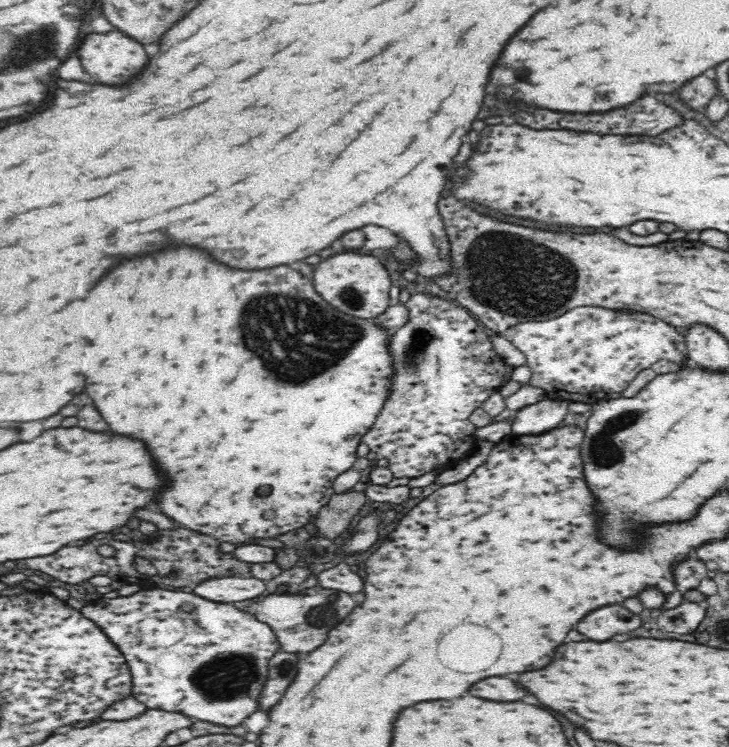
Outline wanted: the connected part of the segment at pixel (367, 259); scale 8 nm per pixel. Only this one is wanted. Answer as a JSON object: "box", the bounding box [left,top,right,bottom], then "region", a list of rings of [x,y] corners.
{"box":[314,252,393,320],"region":[[[344,252],[322,260],[314,268],[314,286],[334,308],[350,316],[375,320],[390,304],[388,292],[393,283],[388,271],[385,263],[376,256]]]}

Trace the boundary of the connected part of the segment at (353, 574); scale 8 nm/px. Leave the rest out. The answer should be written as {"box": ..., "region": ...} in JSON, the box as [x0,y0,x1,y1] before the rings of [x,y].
{"box":[316,563,364,592],"region":[[[345,563],[319,572],[316,575],[316,586],[327,590],[342,590],[342,592],[360,592],[364,586],[364,581],[352,566]]]}

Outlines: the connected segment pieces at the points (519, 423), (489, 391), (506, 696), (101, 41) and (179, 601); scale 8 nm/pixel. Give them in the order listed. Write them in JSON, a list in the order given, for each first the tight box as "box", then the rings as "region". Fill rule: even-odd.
[{"box":[512,399,570,435],"region":[[[545,399],[537,404],[521,408],[515,415],[512,433],[536,435],[556,428],[568,414],[570,401]]]},{"box":[361,292,512,478],"region":[[[424,292],[411,295],[405,305],[409,310],[408,322],[397,328],[389,346],[395,368],[392,394],[361,442],[370,451],[376,452],[378,458],[388,460],[394,477],[416,478],[432,470],[440,474],[476,450],[477,428],[468,420],[468,416],[480,408],[500,386],[504,386],[512,375],[506,372],[507,363],[495,352],[488,334],[464,307],[454,306],[442,293],[432,295]]]},{"box":[470,676,526,702],"region":[[[498,676],[476,682],[476,686],[470,688],[470,694],[484,700],[494,700],[494,702],[512,702],[526,696],[526,692],[520,686],[516,686],[514,680],[498,678]]]},{"box":[78,32,148,84],"region":[[[106,32],[106,34],[88,34],[80,48],[78,48],[78,56],[80,62],[84,66],[84,70],[90,74],[90,78],[94,82],[100,84],[126,84],[130,82],[130,78],[126,76],[134,76],[140,72],[140,68],[144,68],[144,64],[148,62],[148,56],[144,52],[144,46],[138,44],[136,40],[122,36],[120,32]]]},{"box":[81,588,281,728],"region":[[[148,588],[142,592],[136,592],[129,596],[118,596],[108,600],[103,596],[94,602],[92,606],[84,606],[81,614],[93,620],[103,631],[106,636],[120,649],[120,652],[125,656],[130,672],[132,675],[133,694],[132,696],[143,702],[148,709],[160,709],[166,712],[178,712],[194,721],[204,721],[205,723],[218,724],[232,728],[242,724],[248,716],[254,714],[259,709],[259,698],[264,690],[264,685],[268,680],[268,665],[271,658],[281,650],[281,644],[278,636],[271,629],[269,624],[260,622],[250,612],[244,612],[233,606],[232,603],[216,602],[198,596],[196,593],[186,593],[186,591],[178,590],[174,592],[171,588]],[[184,605],[193,607],[191,611],[181,609]]]}]

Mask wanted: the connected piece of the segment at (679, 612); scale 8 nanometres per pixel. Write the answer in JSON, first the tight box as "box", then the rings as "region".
{"box":[656,600,706,634],"region":[[[684,600],[676,608],[664,610],[658,618],[656,624],[664,632],[676,632],[676,634],[690,634],[694,632],[700,622],[704,620],[706,604],[698,602],[688,602]]]}

